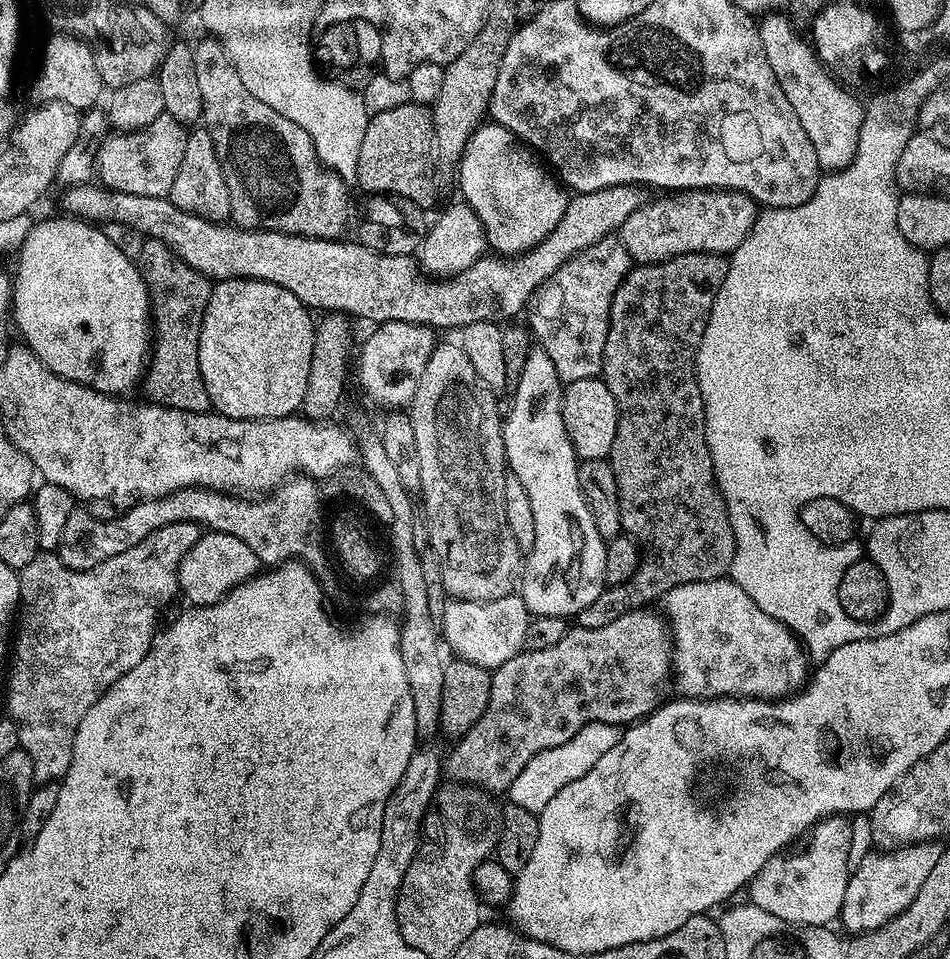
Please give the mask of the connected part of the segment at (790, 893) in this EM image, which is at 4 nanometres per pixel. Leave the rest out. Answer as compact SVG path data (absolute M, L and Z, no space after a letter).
M841 816L821 820L807 840L808 849L805 852L792 857L788 854L774 856L768 860L750 885L751 903L774 914L781 925L800 924L801 929L828 926L839 917L850 875L848 855L854 848L851 823Z

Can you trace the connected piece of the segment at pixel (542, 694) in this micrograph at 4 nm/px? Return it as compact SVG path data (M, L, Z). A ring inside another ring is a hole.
M647 607L635 608L633 612L627 612L614 618L614 622L610 622L606 626L598 626L598 630L579 626L569 627L567 634L555 646L550 646L546 650L525 650L514 658L510 658L510 662L502 662L502 666L498 666L492 672L490 702L486 702L486 710L482 710L482 718L478 718L478 722L474 722L474 726L470 726L466 735L459 737L453 743L456 745L453 746L452 753L446 756L447 775L449 772L452 775L449 777L461 784L475 784L476 787L485 788L493 794L504 794L514 782L514 778L518 778L518 774L522 774L522 770L526 770L526 762L530 762L530 758L534 758L534 754L542 754L546 750L554 750L554 746L562 746L562 742L570 742L570 738L574 738L574 734L578 734L578 730L582 730L582 726L590 726L594 722L631 726L649 716L651 712L655 712L669 699L668 687L671 689L674 684L674 639L668 620L659 611L656 611L657 613L652 611L656 610L649 610Z

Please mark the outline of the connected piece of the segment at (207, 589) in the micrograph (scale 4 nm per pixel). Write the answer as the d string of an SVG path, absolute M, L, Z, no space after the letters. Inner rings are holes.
M208 530L200 535L198 542L194 542L194 546L190 546L190 550L182 558L178 570L178 592L181 597L185 596L189 600L189 605L204 608L207 604L217 604L239 584L244 584L256 576L261 568L254 550L250 550L250 546L242 542L242 538L234 538L234 534Z

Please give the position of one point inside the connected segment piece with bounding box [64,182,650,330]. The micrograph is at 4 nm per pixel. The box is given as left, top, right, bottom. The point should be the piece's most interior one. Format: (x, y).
(344, 276)

